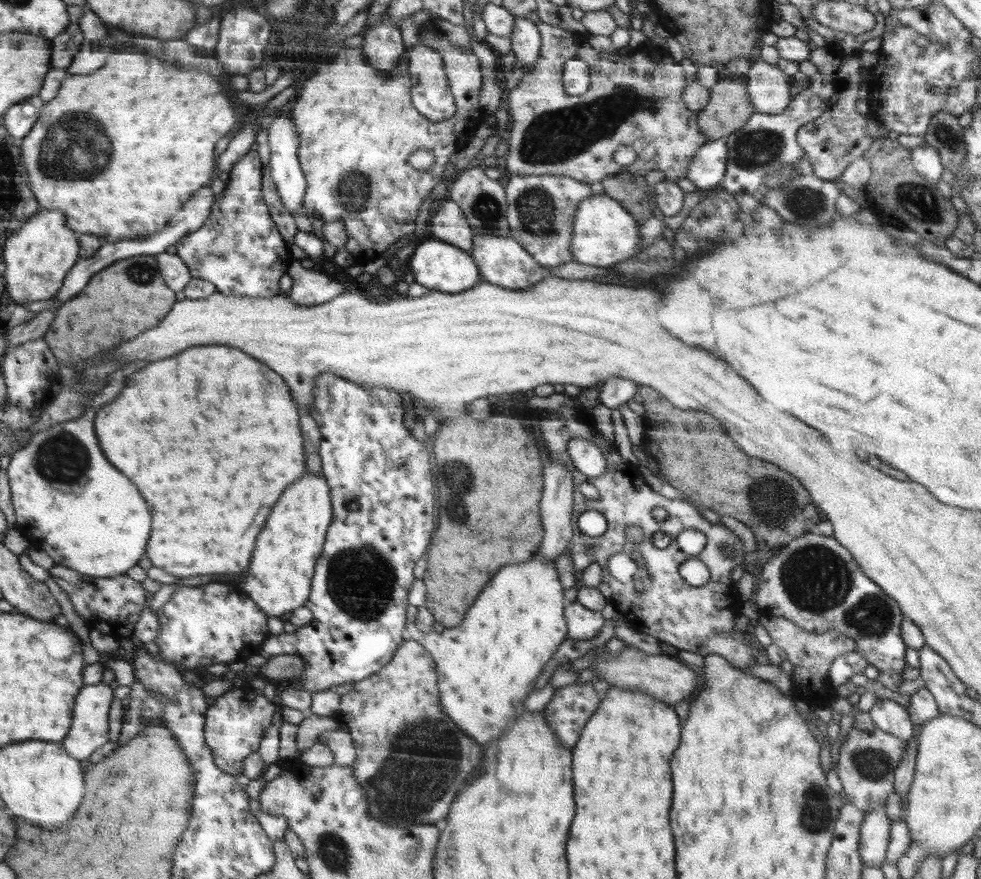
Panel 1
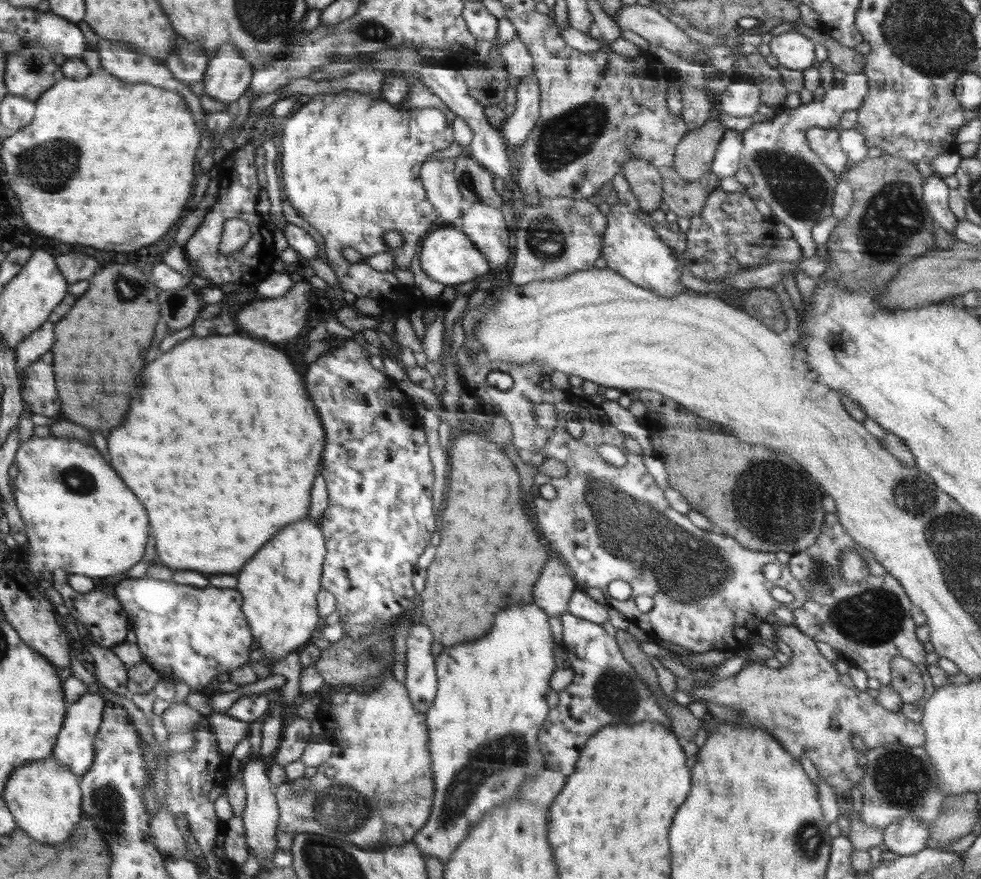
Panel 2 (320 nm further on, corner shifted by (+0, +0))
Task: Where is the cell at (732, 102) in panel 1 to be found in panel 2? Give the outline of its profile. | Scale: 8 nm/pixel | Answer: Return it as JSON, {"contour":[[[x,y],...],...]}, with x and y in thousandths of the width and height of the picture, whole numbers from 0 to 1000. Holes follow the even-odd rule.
{"contour":[[[727,130],[714,147],[697,154],[688,166],[688,195],[701,206],[714,205],[725,196],[725,187],[738,150],[740,147]]]}

